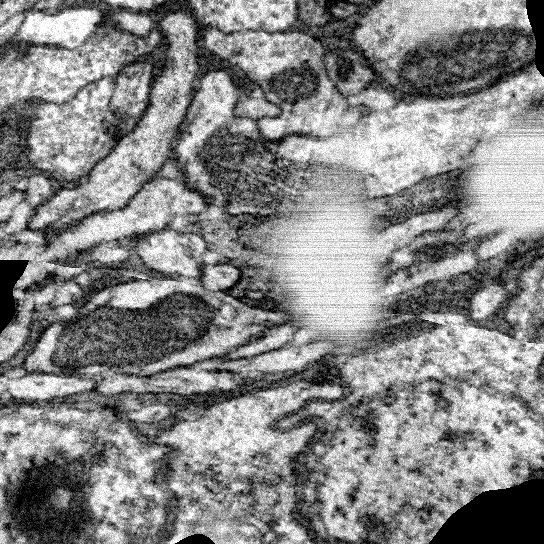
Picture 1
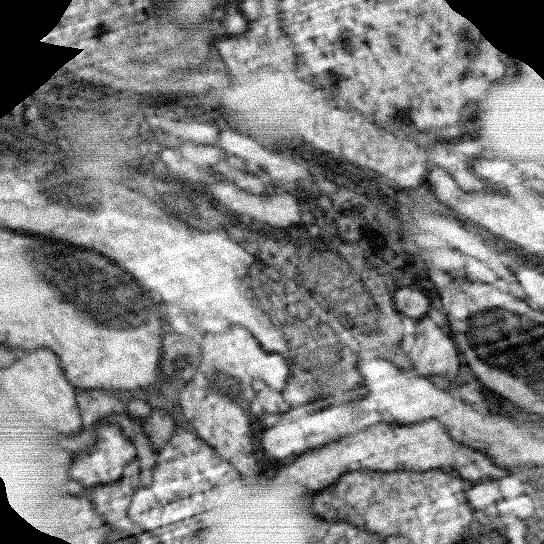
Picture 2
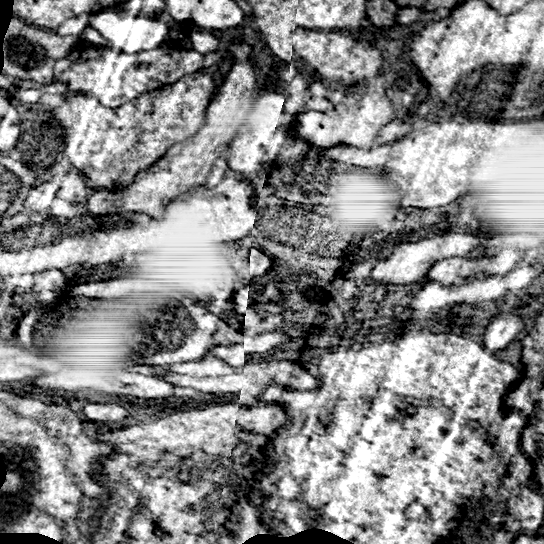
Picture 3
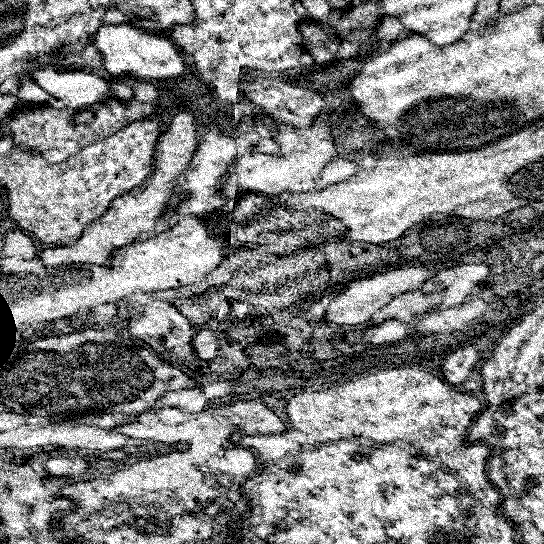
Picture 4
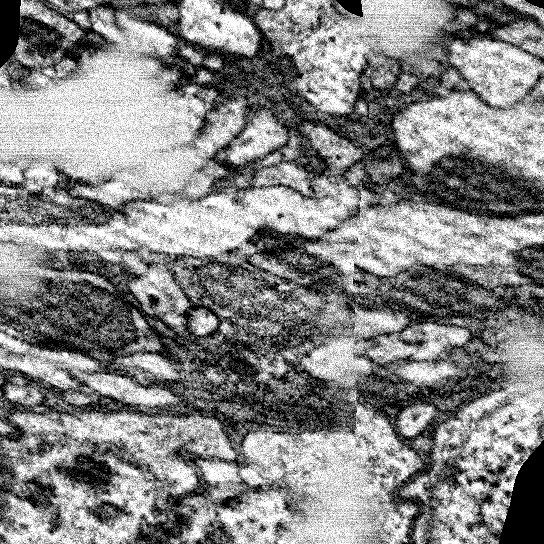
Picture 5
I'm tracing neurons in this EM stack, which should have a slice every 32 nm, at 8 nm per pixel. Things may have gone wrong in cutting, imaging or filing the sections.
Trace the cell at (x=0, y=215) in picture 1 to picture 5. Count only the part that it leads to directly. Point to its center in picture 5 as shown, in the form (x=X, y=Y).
(x=12, y=174)

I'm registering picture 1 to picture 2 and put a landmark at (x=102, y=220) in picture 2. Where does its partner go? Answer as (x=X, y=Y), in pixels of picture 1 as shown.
(x=500, y=115)

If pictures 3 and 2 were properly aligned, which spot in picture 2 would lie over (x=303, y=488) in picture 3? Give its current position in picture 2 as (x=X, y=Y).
(x=462, y=74)

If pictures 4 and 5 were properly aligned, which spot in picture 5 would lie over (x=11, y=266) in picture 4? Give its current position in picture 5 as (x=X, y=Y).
(x=32, y=187)

